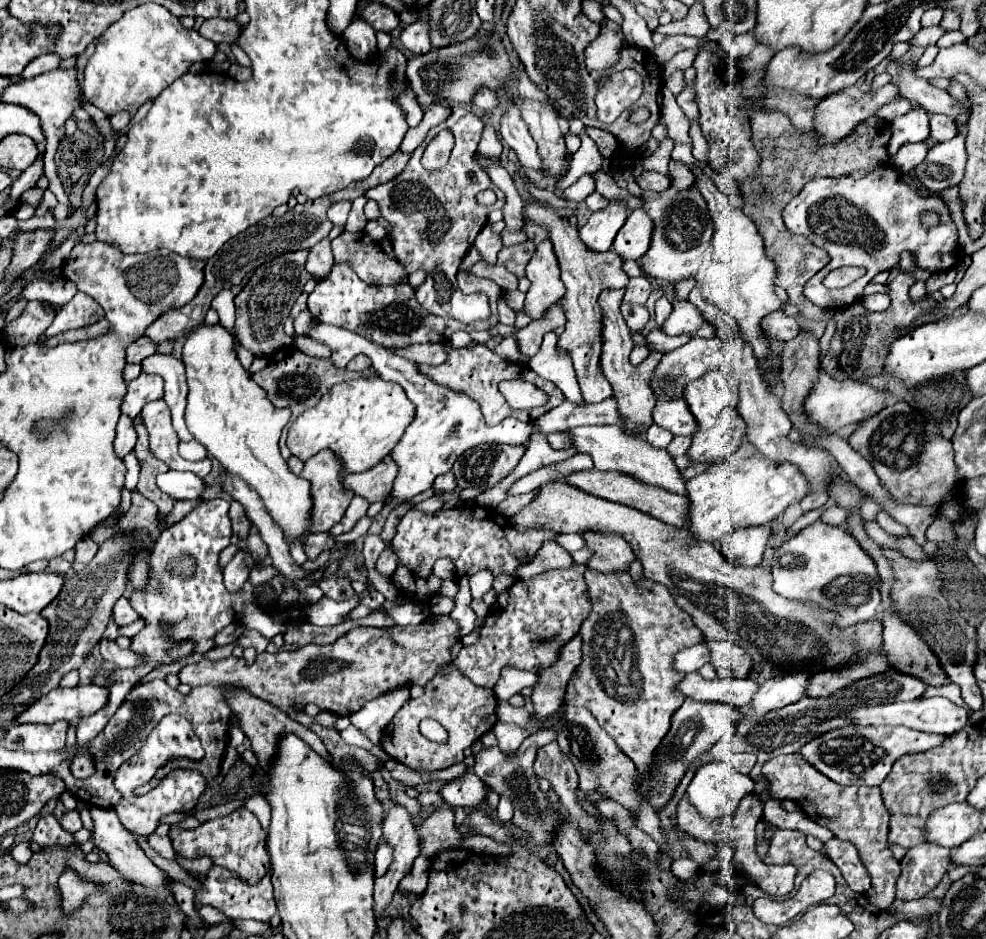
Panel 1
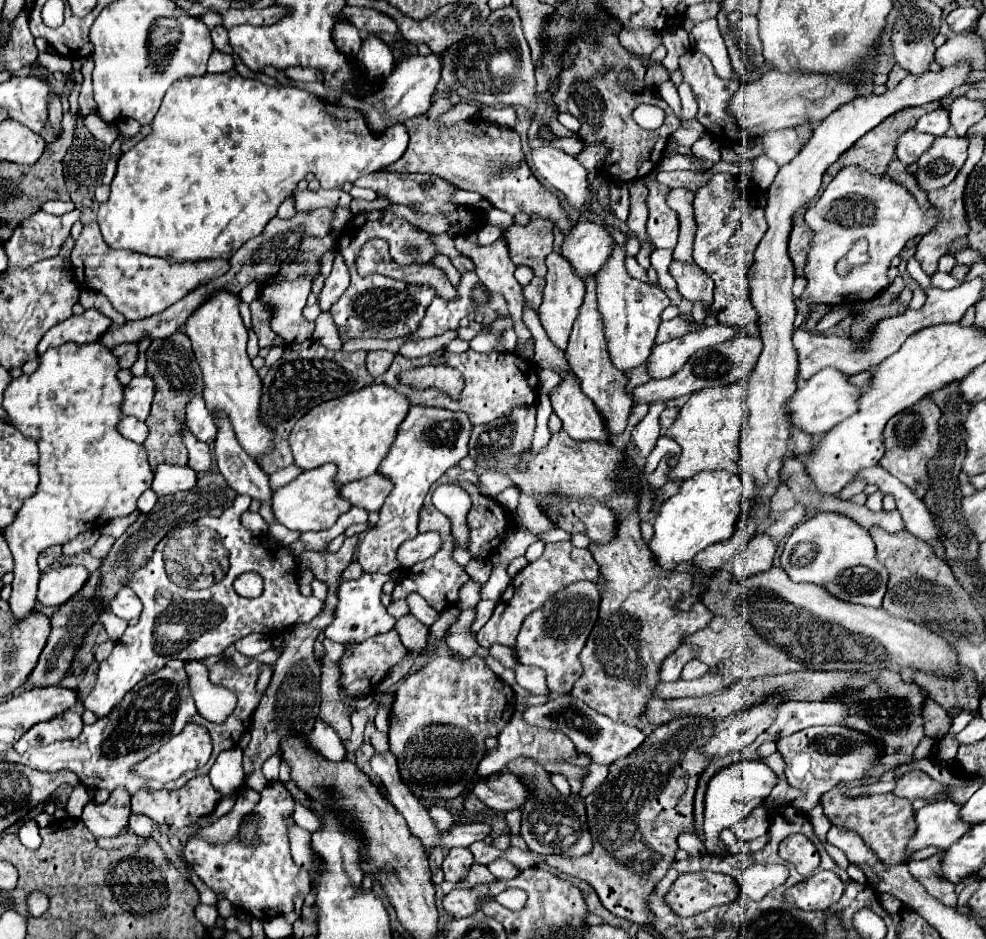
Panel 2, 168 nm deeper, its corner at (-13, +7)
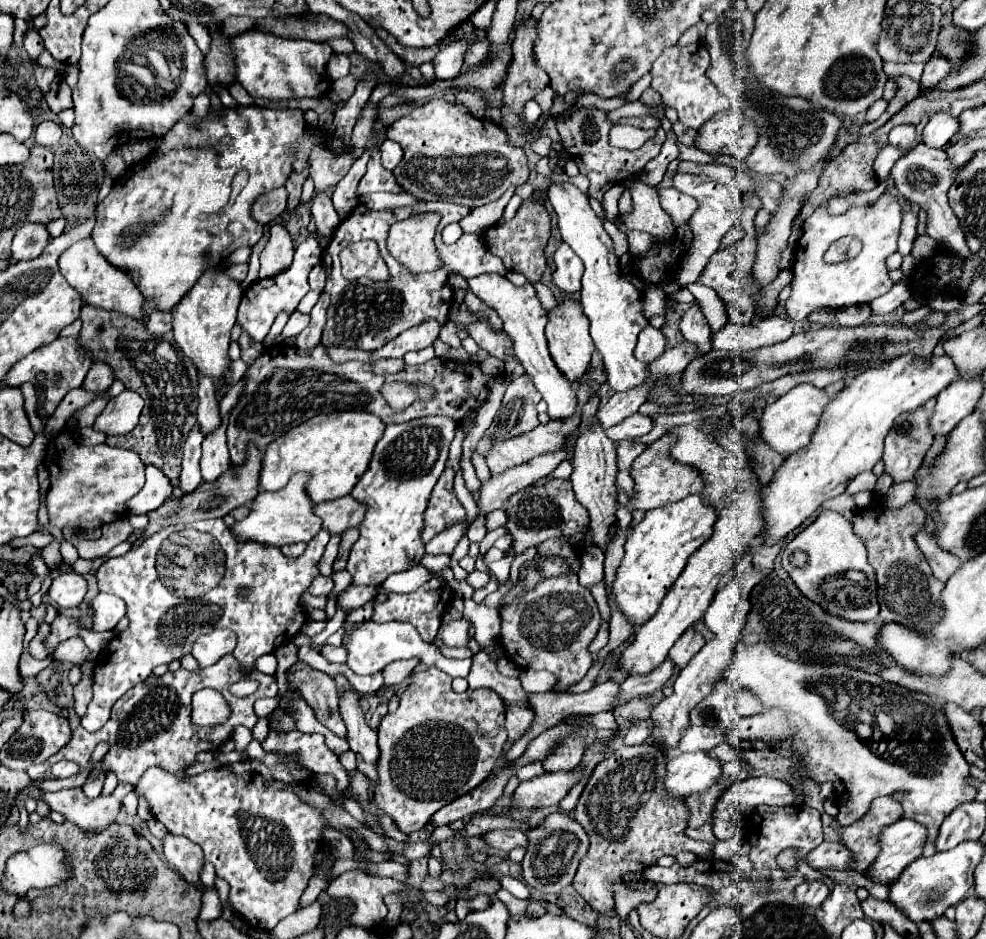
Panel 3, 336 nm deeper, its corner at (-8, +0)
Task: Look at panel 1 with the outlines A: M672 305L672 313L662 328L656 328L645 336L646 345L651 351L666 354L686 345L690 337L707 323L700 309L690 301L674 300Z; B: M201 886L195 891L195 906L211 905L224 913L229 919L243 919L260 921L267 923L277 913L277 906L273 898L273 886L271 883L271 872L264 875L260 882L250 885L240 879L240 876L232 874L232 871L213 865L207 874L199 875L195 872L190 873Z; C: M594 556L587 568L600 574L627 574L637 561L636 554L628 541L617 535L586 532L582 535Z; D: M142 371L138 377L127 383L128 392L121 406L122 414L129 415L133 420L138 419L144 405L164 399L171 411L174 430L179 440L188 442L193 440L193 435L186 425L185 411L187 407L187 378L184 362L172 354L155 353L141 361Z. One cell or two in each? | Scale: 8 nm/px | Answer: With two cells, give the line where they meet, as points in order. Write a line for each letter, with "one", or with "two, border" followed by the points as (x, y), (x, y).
A: two, border (661, 328), (669, 335), (683, 333), (691, 335)
B: one
C: one
D: two, border (142, 372), (158, 374), (163, 379), (163, 398)

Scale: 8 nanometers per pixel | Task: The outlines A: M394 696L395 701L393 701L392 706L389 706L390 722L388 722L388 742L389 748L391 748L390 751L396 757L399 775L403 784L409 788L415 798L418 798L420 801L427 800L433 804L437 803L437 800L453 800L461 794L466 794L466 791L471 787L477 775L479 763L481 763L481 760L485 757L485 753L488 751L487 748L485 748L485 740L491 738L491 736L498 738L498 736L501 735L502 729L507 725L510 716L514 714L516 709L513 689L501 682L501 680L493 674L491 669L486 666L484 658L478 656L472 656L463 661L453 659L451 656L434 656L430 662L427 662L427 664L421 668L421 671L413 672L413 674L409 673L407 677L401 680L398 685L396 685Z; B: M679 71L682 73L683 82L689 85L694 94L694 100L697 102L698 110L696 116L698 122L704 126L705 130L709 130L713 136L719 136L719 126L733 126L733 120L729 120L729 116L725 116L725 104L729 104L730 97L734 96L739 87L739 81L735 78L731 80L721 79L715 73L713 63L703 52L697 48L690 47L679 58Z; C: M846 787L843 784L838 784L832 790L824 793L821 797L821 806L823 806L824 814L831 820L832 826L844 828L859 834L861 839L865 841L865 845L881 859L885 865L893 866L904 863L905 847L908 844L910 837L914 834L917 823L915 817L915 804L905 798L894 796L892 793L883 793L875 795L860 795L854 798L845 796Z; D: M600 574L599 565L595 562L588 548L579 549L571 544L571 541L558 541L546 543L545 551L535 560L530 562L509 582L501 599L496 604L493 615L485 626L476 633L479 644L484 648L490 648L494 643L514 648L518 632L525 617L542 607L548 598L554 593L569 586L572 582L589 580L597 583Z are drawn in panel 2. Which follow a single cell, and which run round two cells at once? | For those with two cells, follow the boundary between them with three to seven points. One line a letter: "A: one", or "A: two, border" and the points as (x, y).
A: one
B: one
C: one
D: one

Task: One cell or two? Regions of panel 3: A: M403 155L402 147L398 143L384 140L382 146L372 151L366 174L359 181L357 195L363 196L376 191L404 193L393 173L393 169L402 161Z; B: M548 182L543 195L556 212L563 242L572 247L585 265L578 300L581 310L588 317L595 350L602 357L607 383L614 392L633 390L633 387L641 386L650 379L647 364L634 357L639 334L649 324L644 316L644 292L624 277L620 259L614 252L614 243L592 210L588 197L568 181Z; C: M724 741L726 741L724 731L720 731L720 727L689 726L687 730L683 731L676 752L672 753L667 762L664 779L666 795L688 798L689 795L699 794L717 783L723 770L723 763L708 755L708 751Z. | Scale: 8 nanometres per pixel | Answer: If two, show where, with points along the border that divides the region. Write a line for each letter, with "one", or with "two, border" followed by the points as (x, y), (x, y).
A: two, border (378, 149), (380, 163), (385, 168), (392, 170)
B: one
C: two, border (707, 751), (701, 749), (676, 752)

